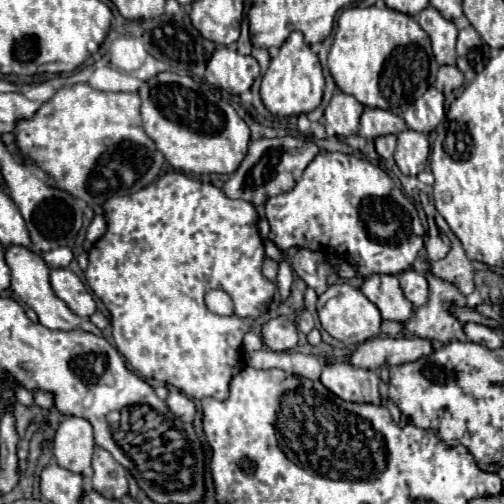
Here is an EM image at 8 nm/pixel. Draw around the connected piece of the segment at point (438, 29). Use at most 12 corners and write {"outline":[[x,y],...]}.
{"outline":[[428,6],[416,22],[436,62],[456,64],[456,26]]}

